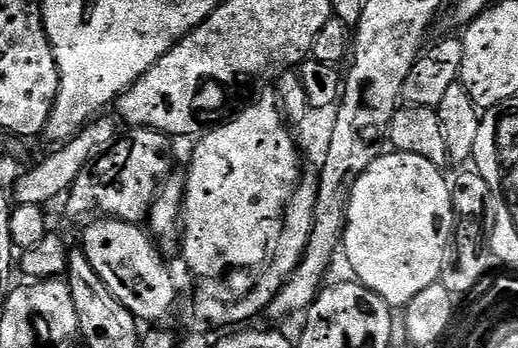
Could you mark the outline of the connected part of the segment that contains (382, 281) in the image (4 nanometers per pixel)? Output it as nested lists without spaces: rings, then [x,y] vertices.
[[[398,152],[390,153],[380,153],[379,158],[373,160],[373,164],[369,164],[369,168],[365,168],[365,172],[361,172],[357,184],[353,184],[353,192],[349,196],[349,204],[347,205],[347,227],[343,230],[341,254],[342,257],[347,257],[347,262],[351,265],[352,272],[355,273],[352,275],[362,286],[377,292],[377,296],[381,296],[381,300],[385,300],[393,308],[405,308],[415,296],[425,292],[425,288],[429,288],[434,282],[442,279],[445,273],[443,265],[446,262],[448,265],[449,262],[449,247],[452,245],[453,235],[457,229],[457,219],[451,199],[451,188],[448,179],[446,177],[443,179],[444,171],[440,167],[429,164],[429,160],[425,160],[425,156],[413,156],[412,154],[400,154]]]

